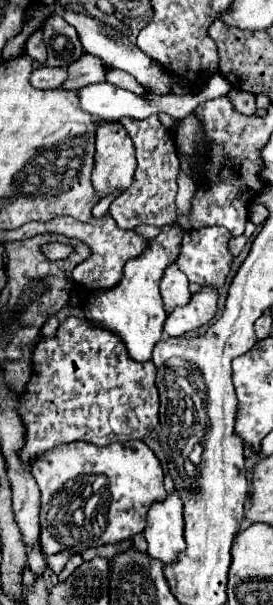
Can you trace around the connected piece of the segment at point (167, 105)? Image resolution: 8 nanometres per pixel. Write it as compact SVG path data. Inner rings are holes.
M215 74L203 88L199 88L199 92L189 92L185 96L177 96L177 94L167 94L167 96L153 96L153 94L145 94L145 96L137 96L131 94L127 90L121 90L109 82L101 82L101 84L91 84L81 88L81 106L85 112L89 112L93 118L97 120L121 120L121 118L133 118L133 120L145 120L153 114L165 112L177 120L183 120L185 116L189 116L199 102L205 102L209 98L219 98L223 94L227 94L231 90L229 82L219 74Z

